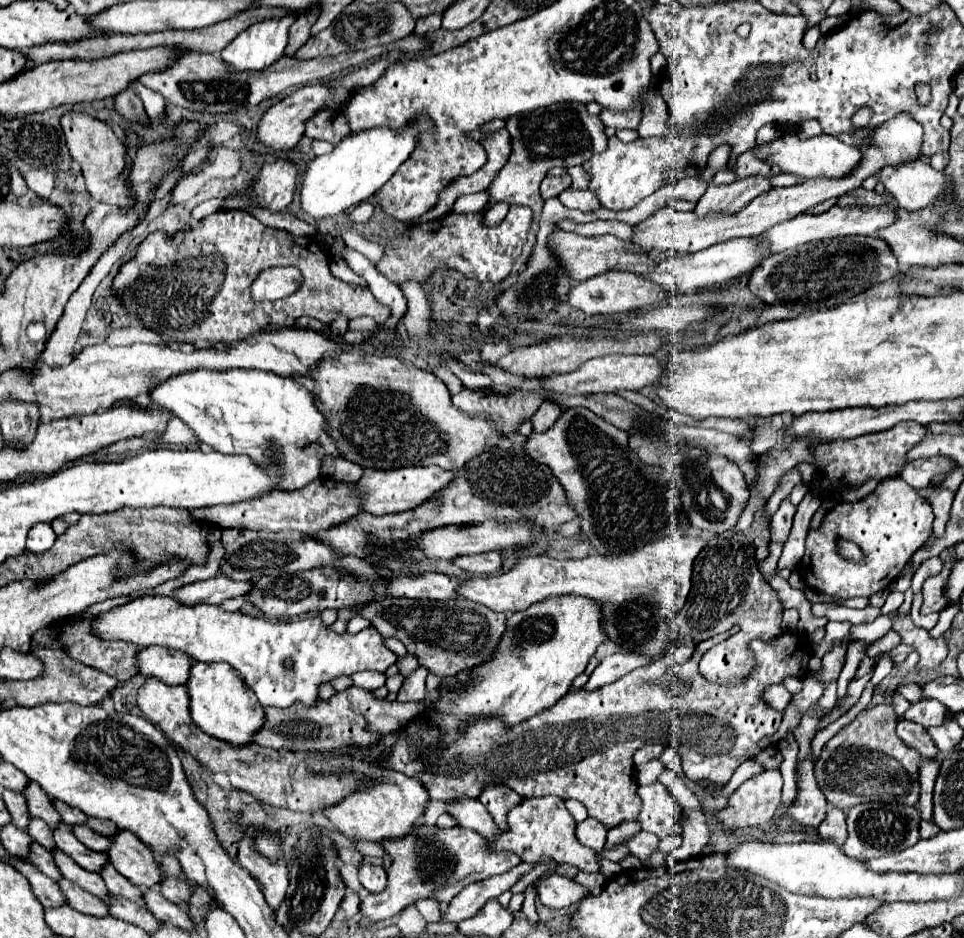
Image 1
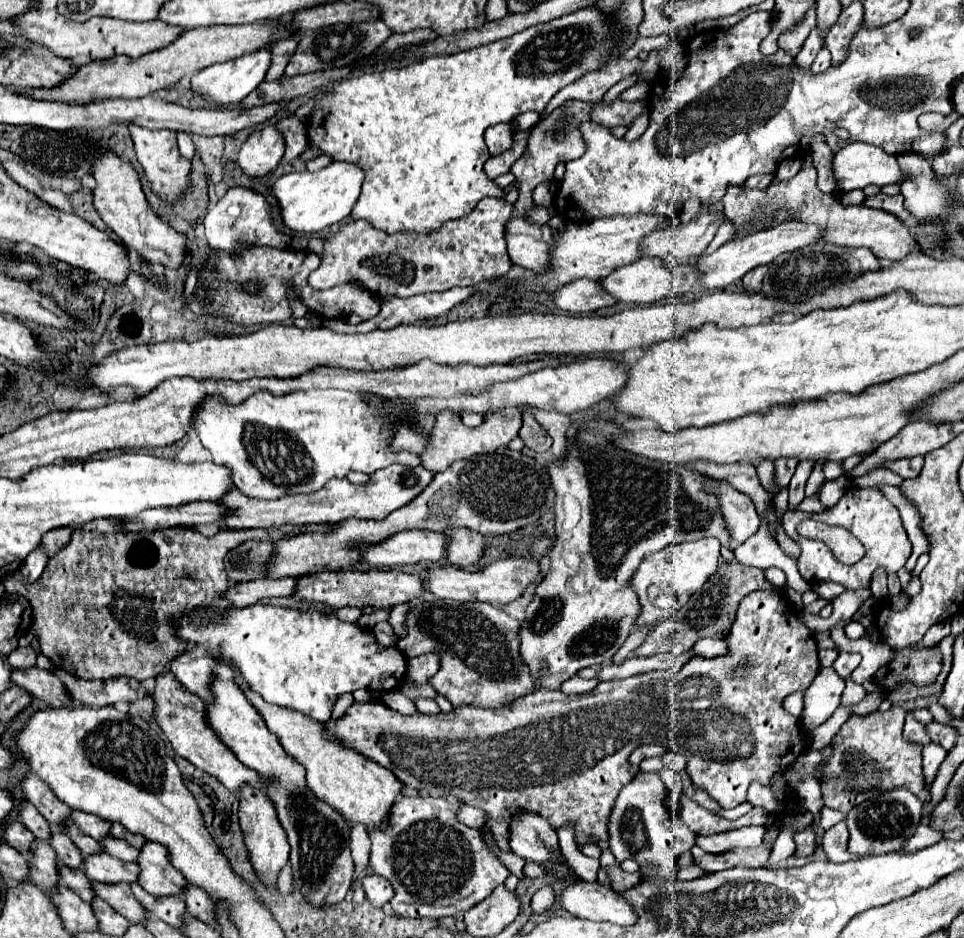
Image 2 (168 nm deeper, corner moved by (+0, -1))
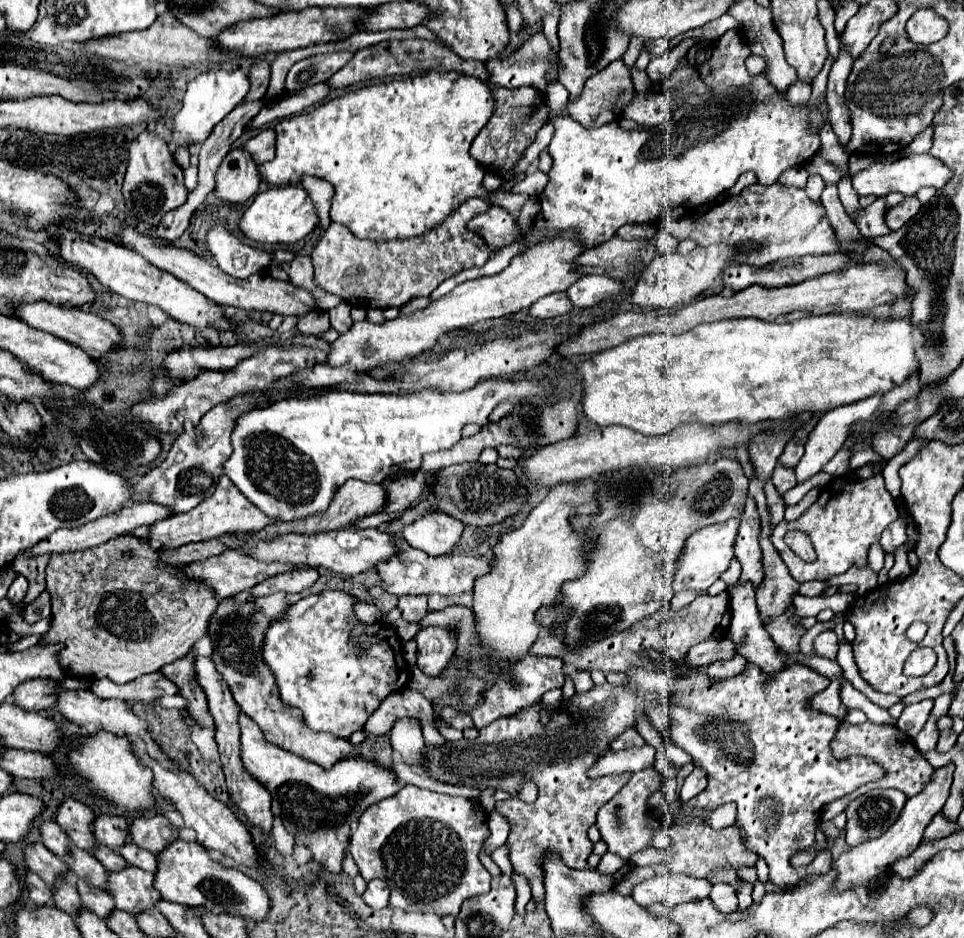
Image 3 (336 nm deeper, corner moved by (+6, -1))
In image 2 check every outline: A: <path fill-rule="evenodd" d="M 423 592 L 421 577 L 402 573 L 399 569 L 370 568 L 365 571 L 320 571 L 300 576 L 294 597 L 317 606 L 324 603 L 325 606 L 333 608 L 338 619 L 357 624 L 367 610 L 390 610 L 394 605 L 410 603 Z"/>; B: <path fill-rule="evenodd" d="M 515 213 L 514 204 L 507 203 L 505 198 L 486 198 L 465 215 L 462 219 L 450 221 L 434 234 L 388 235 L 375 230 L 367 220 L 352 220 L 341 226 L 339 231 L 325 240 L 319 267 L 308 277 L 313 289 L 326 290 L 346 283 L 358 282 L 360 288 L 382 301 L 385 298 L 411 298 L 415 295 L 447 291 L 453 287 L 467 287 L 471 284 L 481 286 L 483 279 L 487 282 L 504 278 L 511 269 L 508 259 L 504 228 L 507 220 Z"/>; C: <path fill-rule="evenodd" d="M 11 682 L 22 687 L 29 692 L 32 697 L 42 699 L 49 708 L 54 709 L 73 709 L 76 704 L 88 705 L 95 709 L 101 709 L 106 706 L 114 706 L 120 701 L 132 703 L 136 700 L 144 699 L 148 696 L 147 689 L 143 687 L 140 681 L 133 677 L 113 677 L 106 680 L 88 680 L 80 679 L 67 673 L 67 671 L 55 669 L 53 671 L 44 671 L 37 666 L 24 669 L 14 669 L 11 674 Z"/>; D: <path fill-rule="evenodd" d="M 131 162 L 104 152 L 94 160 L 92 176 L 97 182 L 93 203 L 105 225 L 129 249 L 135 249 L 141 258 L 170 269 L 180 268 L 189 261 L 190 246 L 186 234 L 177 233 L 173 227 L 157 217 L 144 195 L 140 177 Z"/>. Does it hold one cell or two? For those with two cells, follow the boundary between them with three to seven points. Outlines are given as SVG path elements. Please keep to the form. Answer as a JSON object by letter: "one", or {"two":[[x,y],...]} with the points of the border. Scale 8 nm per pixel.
{"A":{"two":[[334,611],[343,606],[357,606],[364,611]]},"B":"one","C":{"two":[[51,672],[62,682],[77,702]]},"D":"one"}

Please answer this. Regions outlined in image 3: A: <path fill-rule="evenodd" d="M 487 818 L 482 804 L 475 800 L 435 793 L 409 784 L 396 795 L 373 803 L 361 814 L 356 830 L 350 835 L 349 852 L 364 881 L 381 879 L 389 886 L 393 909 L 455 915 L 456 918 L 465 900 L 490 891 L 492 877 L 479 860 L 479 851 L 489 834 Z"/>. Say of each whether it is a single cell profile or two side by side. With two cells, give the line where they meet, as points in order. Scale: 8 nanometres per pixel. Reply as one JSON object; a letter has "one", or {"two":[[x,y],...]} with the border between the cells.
{"A":"one"}

